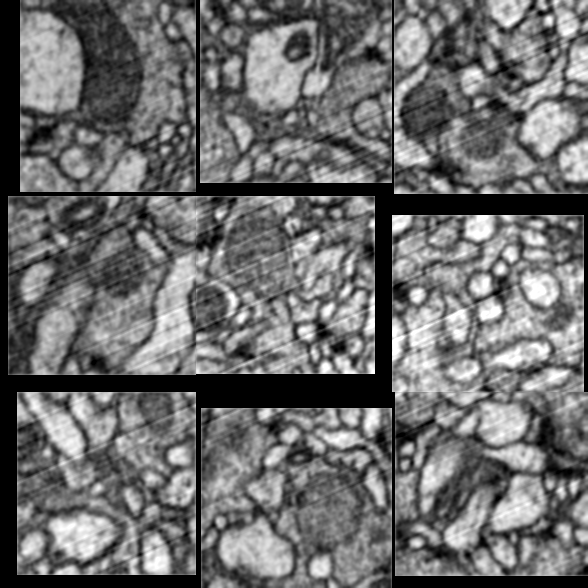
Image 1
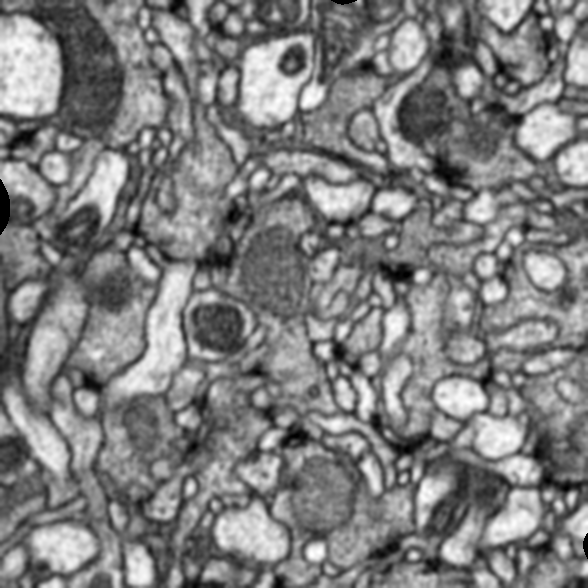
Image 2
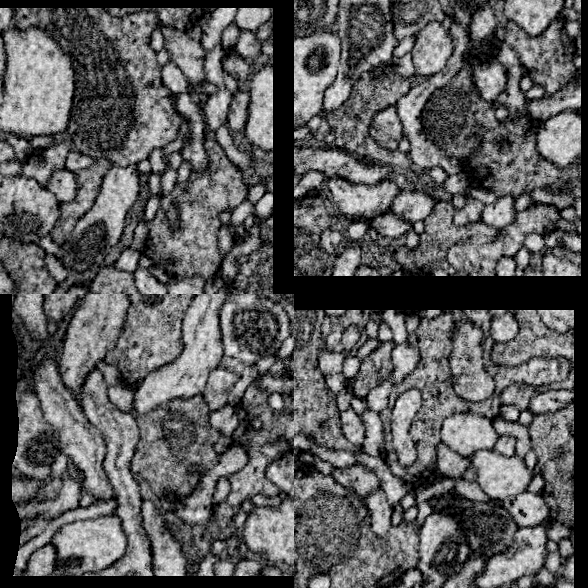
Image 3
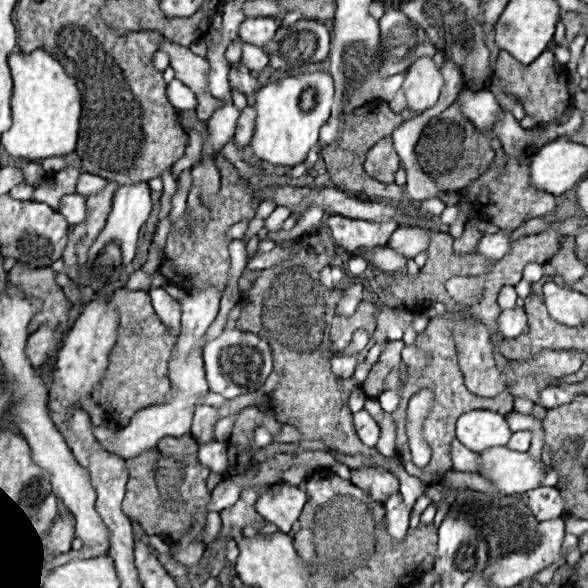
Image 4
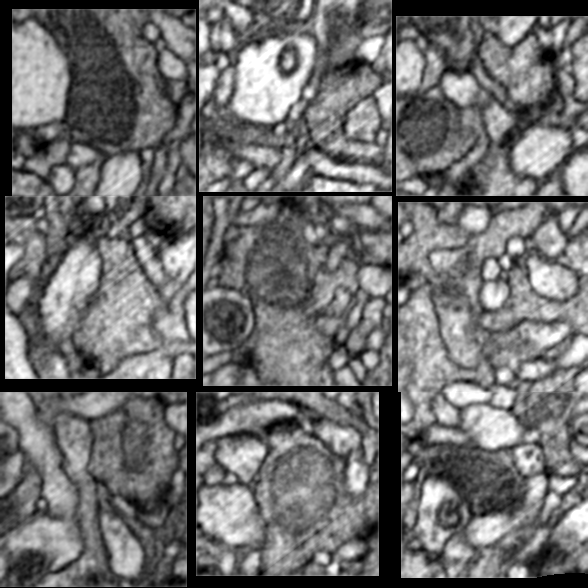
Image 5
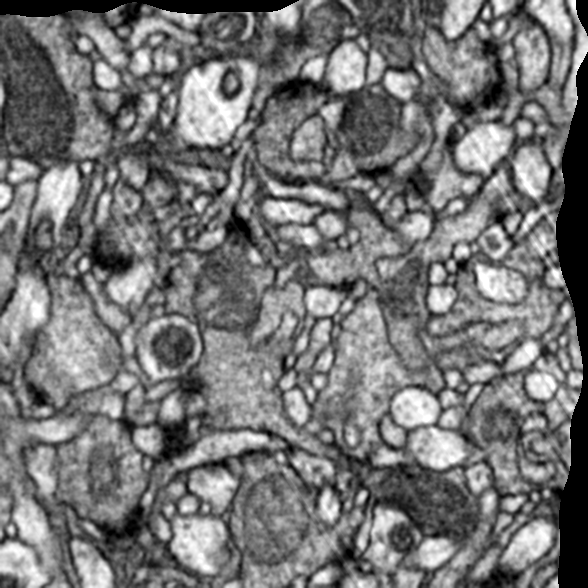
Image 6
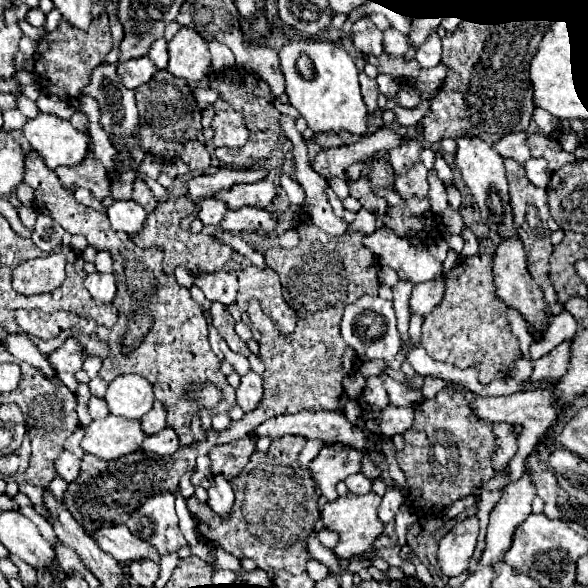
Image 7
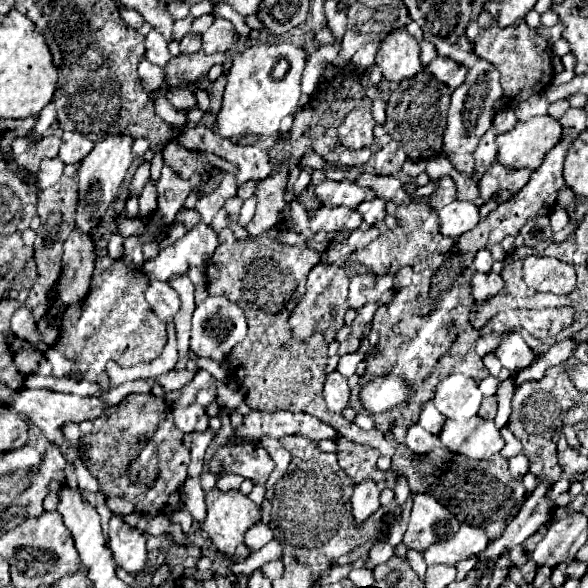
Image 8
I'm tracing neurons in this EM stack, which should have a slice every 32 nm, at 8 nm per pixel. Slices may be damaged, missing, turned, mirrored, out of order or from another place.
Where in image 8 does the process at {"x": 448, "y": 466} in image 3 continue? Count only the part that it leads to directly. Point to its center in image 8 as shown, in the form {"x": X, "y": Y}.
{"x": 432, "y": 420}

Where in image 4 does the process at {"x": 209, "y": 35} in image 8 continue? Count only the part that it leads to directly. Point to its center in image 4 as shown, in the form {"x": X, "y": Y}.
{"x": 240, "y": 79}

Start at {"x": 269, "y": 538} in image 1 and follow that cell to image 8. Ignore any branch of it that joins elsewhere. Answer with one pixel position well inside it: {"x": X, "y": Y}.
{"x": 231, "y": 513}

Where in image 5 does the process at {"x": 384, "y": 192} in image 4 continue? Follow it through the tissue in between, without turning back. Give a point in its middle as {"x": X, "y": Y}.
{"x": 345, "y": 86}

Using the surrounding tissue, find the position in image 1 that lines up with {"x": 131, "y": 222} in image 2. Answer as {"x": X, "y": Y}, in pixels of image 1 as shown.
{"x": 138, "y": 204}

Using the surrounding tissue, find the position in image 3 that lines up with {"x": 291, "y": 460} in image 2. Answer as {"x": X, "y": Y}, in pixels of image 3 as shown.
{"x": 299, "y": 492}

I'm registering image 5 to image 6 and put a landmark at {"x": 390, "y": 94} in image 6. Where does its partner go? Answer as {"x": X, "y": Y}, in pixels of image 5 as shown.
{"x": 446, "y": 98}

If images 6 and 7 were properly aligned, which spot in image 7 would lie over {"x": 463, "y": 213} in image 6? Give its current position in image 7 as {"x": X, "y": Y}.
{"x": 75, "y": 203}

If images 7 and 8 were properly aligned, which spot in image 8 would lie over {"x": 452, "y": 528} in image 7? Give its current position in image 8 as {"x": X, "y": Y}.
{"x": 135, "y": 528}

